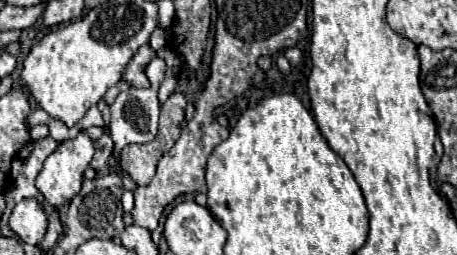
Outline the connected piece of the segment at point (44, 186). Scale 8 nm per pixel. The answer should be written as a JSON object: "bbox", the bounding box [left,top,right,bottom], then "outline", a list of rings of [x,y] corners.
{"bbox":[37,131,95,207],"outline":[[[79,131],[77,137],[59,143],[59,147],[45,159],[43,169],[37,175],[37,189],[45,195],[45,199],[53,207],[65,205],[67,203],[67,197],[75,197],[81,191],[83,171],[89,167],[89,163],[93,159],[93,153],[95,153],[95,145],[93,145],[91,137],[87,135],[87,131]]]}

